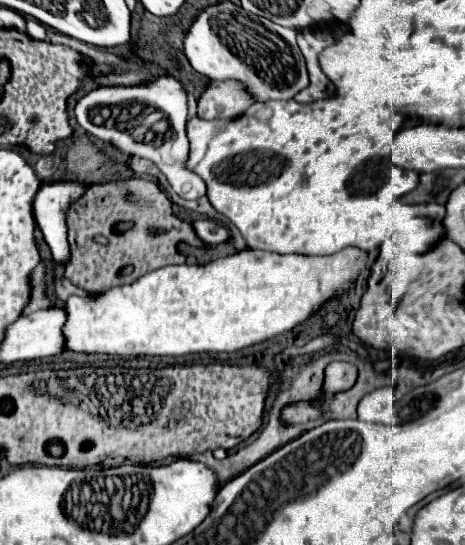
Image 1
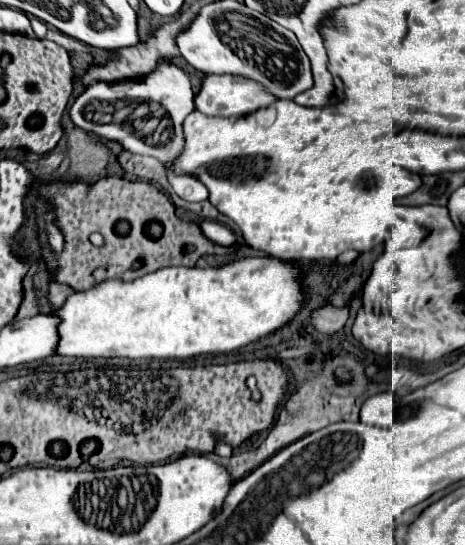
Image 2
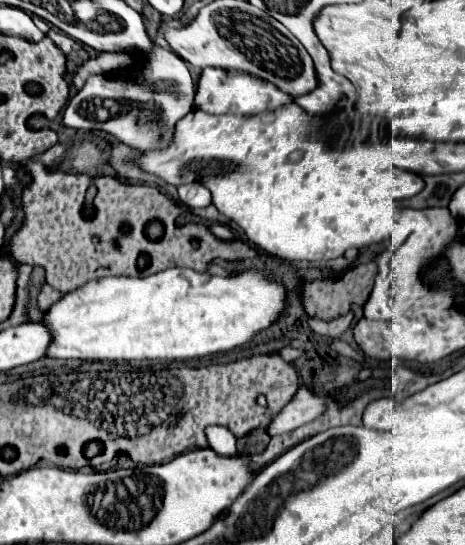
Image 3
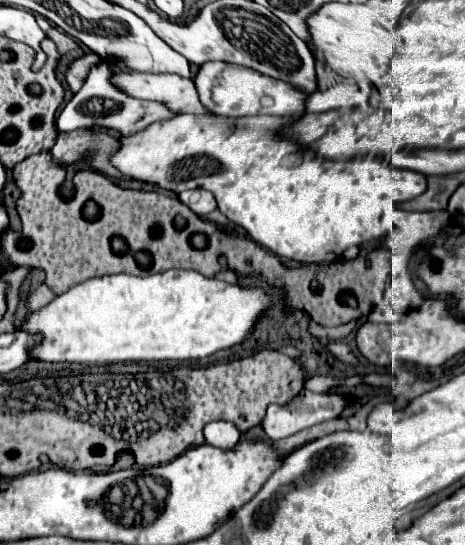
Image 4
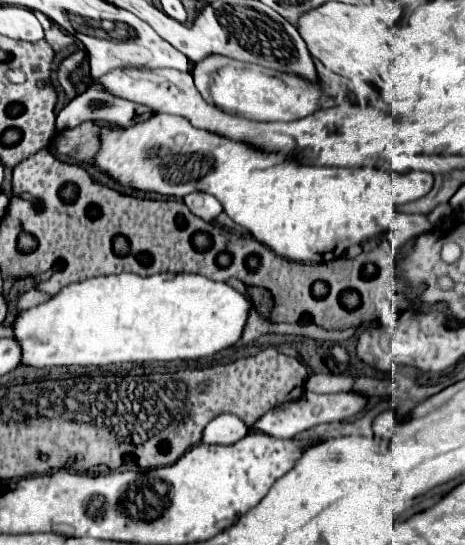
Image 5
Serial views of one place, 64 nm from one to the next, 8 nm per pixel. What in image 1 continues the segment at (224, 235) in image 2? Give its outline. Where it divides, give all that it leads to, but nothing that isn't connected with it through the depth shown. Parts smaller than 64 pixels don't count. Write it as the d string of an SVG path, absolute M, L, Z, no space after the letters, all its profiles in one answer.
M196 220L194 230L198 238L206 244L224 244L228 242L228 236L230 236L230 232L214 220Z

